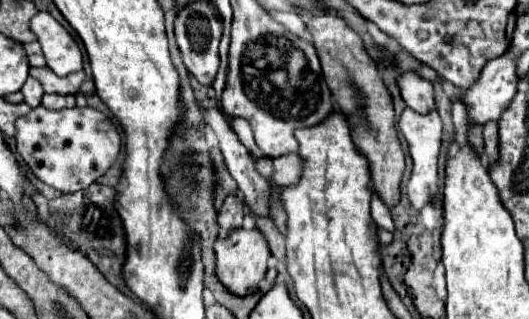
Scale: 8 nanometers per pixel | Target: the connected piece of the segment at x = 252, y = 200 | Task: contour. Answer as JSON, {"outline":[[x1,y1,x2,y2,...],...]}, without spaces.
{"outline":[[204,108,204,118,206,118,206,122,210,124,210,128,214,130,214,134,216,134,218,142,220,142,220,150,224,154,226,168,232,174,232,178,236,180,236,184,238,184,238,188,242,192,244,202,254,210,256,216,270,216,270,212,268,212,268,182,264,178,260,178,260,174,256,172,254,162,252,162,246,146,238,140,238,136,232,130,232,126,228,122,224,122,224,116,216,108]]}

